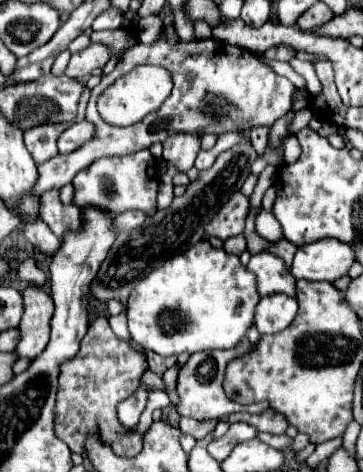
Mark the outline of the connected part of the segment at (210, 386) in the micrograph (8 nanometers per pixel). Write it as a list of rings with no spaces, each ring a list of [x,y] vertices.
[[[247,338],[233,350],[211,350],[211,352],[199,352],[199,354],[191,354],[191,358],[187,360],[187,364],[181,368],[179,376],[177,376],[177,392],[179,392],[179,398],[181,398],[181,404],[179,404],[179,414],[181,416],[189,416],[189,418],[195,418],[195,420],[209,420],[209,418],[221,418],[223,414],[229,414],[229,412],[249,412],[249,414],[261,414],[265,412],[269,406],[267,402],[259,402],[259,404],[251,404],[251,406],[241,406],[233,400],[229,400],[225,396],[225,390],[223,390],[223,378],[225,378],[225,368],[227,368],[227,362],[247,354],[249,350],[253,350],[255,344],[251,344]]]

